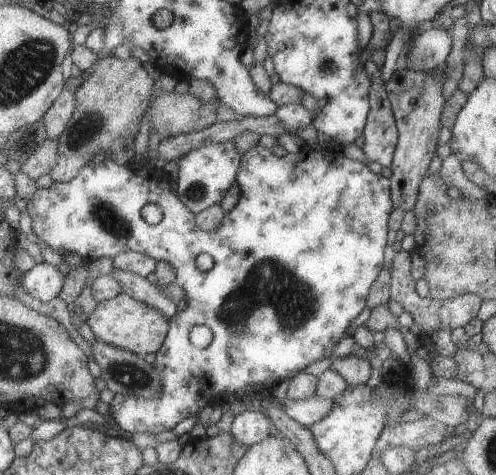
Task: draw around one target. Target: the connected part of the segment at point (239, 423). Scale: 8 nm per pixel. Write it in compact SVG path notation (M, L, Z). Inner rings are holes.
M247 411L235 416L231 434L233 440L250 447L269 436L271 424L263 411Z

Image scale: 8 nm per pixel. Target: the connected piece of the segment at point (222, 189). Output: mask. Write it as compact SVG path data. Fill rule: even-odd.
M230 141L208 142L179 157L176 160L179 176L178 182L175 183L175 190L180 201L195 216L213 205L221 205L228 188L237 183L236 174L240 168L241 156L234 142Z

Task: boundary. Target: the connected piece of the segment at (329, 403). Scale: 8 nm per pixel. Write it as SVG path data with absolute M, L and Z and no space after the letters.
M317 395L305 400L294 401L289 397L277 400L277 404L291 420L308 428L326 417L334 403L336 400L324 399Z

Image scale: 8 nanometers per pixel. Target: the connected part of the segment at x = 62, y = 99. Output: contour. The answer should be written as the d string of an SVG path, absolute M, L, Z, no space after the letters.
M62 90L62 93L50 109L44 116L44 128L46 128L46 136L50 140L58 140L64 131L64 128L68 125L68 120L72 117L76 108L76 98L74 98L74 92Z

